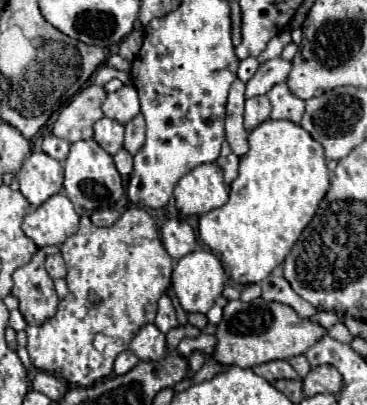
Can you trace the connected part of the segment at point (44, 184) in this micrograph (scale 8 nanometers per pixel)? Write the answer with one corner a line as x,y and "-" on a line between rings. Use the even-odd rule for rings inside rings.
32,151
32,155
22,163
22,169
16,173
16,179
20,183
22,195
30,201
32,207
38,207
52,195
60,193
64,167
50,155

